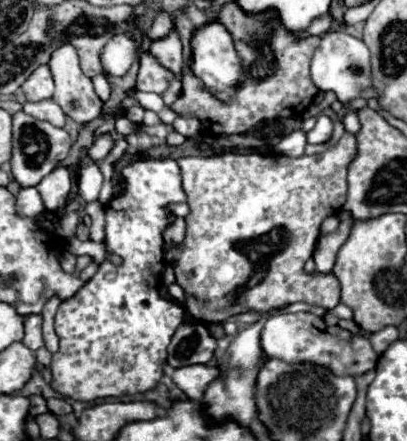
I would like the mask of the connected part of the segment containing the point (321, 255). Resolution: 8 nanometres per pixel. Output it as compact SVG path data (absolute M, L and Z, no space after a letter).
M339 211L337 219L339 219L337 231L333 231L329 235L321 235L319 241L317 241L317 249L315 249L315 255L313 255L317 271L331 271L333 269L337 251L347 241L349 231L353 227L353 217L351 217L349 211Z

